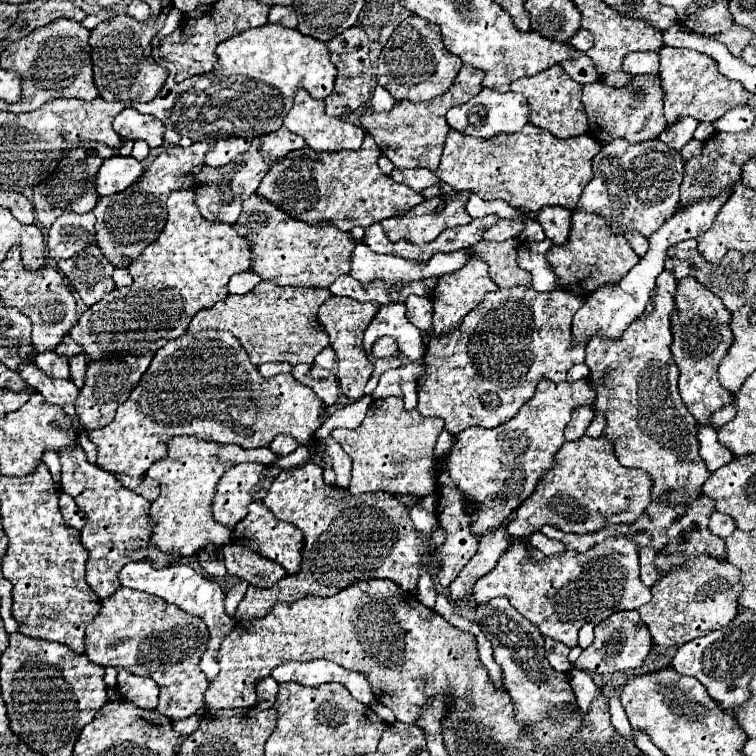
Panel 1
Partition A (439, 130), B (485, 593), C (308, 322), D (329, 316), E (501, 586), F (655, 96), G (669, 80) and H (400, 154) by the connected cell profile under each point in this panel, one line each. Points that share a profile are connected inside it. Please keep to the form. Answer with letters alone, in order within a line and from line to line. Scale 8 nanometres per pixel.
A H
B E
C
D
F
G

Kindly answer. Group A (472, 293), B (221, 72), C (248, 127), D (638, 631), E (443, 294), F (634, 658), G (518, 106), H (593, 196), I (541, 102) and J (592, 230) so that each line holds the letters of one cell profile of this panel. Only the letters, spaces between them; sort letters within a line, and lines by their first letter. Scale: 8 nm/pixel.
A E
B C
D F
G
H
I
J

